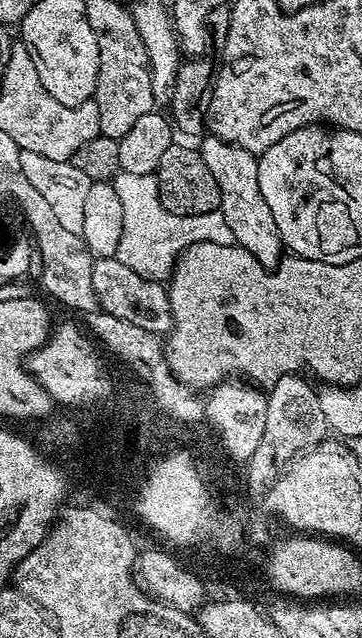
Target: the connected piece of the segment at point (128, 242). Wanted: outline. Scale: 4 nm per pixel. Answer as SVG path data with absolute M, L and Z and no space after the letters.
M121 171L112 181L116 190L118 205L123 210L123 234L120 235L120 244L116 259L124 262L128 270L136 270L146 280L165 281L174 271L176 258L181 257L187 248L200 242L216 242L216 246L232 246L232 229L228 222L224 222L224 214L221 210L217 212L205 212L195 216L181 216L164 210L164 206L156 198L156 180L148 174L128 174Z

